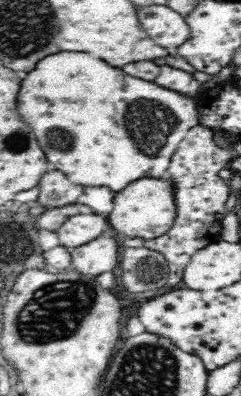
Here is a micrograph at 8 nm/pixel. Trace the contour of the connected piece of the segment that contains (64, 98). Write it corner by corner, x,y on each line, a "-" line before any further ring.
61,51
61,53
53,53
49,57
43,57
41,61
37,61
35,69
27,73
27,77
21,81
21,87
19,87
19,93
17,93
17,107
19,107
19,113
23,115
23,121
31,127
31,131
35,133
39,145
45,149
49,163
53,163
55,169
61,169
63,173
67,173
71,177
73,182
79,183
83,187
101,185
118,192
127,187
132,181
139,180
140,177
161,177
163,175
163,172
170,166
171,156
185,137
185,133
200,124
196,104
199,94
197,93
197,97
191,96
191,94
183,94
183,92
165,88
165,86
157,84
155,80
147,81
139,79
139,77
133,77
133,75
125,73
123,69
109,65
107,61
103,61
103,59
99,59
99,57
91,55
91,53
81,53
81,51
69,51
67,53
67,51

